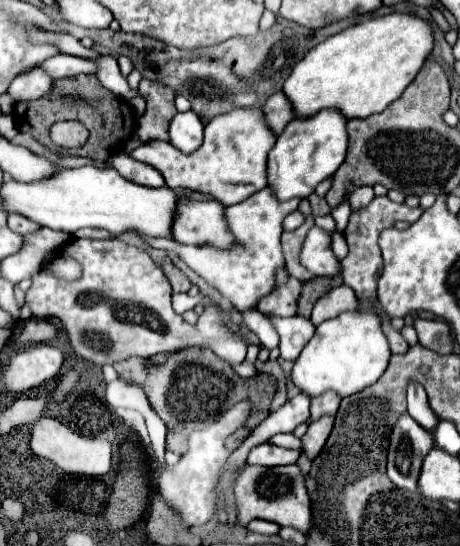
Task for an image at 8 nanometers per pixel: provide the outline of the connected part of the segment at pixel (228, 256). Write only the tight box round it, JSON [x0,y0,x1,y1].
[142,188,298,312]

